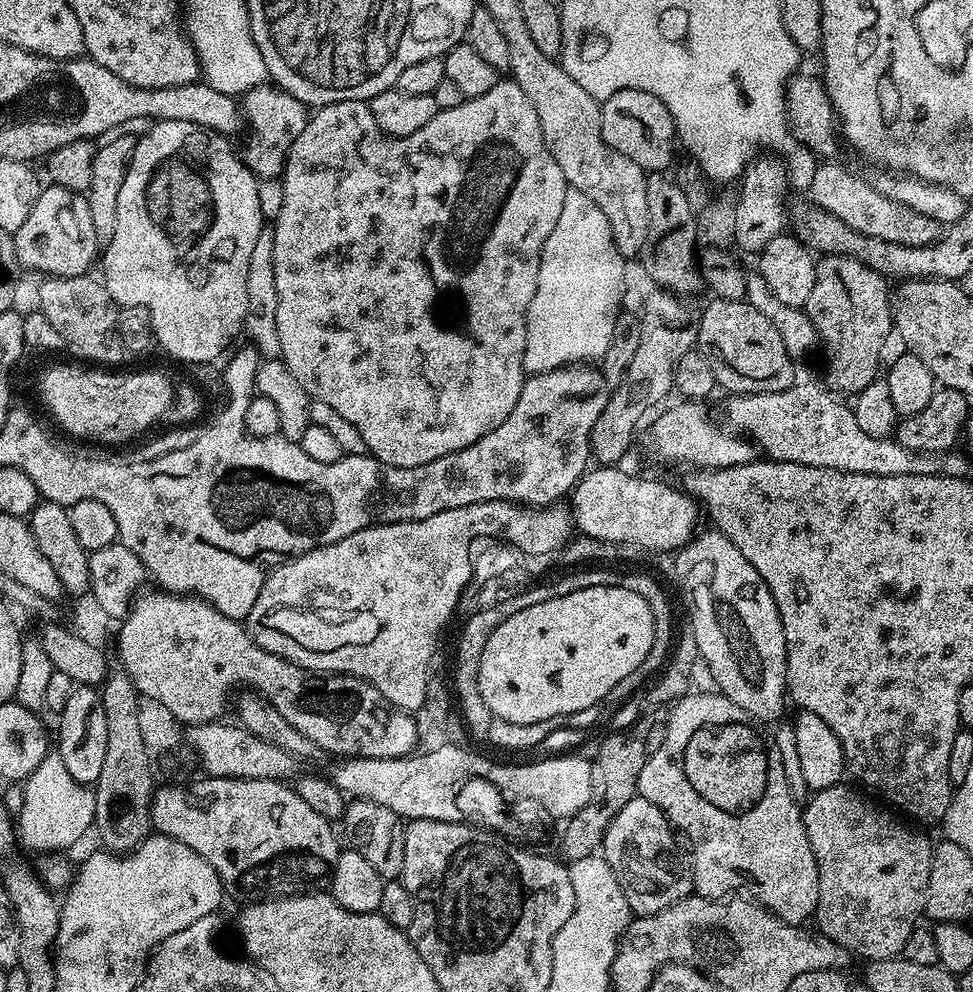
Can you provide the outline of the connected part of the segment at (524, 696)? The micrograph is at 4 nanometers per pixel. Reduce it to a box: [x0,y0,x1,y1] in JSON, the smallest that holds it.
[478,586,658,723]

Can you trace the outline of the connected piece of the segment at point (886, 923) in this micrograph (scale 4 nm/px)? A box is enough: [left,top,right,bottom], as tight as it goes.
[802,782,933,962]

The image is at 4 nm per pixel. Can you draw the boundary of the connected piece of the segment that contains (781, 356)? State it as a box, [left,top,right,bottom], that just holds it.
[696,298,797,396]

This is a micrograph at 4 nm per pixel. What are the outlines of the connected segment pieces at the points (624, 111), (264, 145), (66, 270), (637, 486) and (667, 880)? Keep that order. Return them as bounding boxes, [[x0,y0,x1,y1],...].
[[600,90,677,173],[242,84,310,179],[12,186,102,277],[570,466,697,554],[602,794,693,916]]

